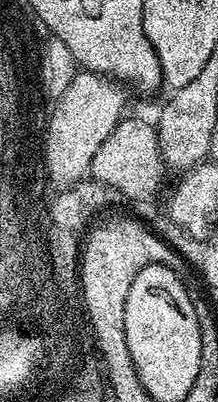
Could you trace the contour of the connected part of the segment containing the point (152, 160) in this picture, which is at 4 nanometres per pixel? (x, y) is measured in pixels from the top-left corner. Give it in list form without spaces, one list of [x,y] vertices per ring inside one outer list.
[[[125,117],[102,141],[102,149],[94,153],[92,162],[91,178],[106,186],[114,186],[121,190],[125,200],[148,199],[160,187],[164,179],[166,168],[164,159],[160,156],[160,142],[156,136],[156,128],[151,122],[144,119],[131,119]]]

